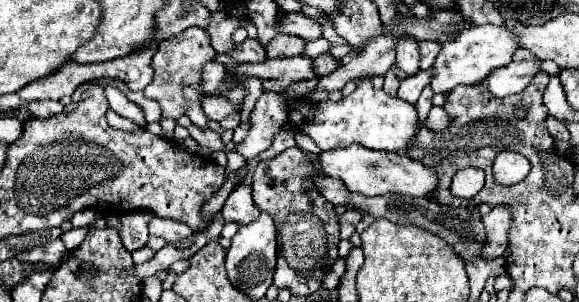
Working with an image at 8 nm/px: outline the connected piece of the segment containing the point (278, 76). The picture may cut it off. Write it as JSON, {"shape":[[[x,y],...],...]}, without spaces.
{"shape":[[[307,56],[281,58],[281,60],[267,58],[265,62],[259,64],[239,64],[235,70],[229,72],[261,78],[265,82],[267,92],[283,92],[293,82],[313,80],[317,76],[313,60]]]}

